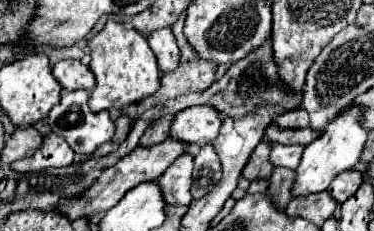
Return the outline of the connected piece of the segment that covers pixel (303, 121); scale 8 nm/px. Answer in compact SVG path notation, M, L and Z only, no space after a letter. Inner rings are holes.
M304 108L300 110L292 110L292 112L286 112L286 114L280 114L278 118L274 118L274 124L278 128L304 128L310 124L310 118L306 114Z

